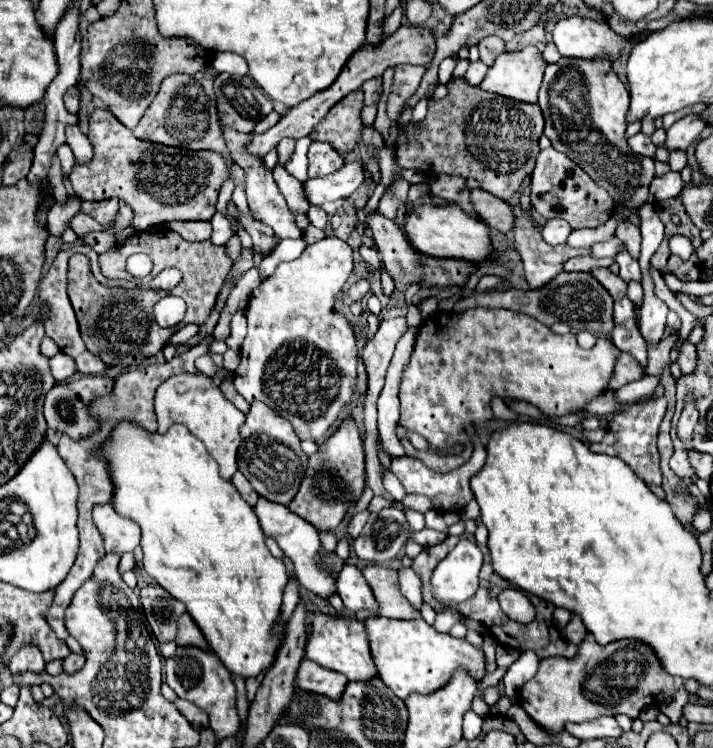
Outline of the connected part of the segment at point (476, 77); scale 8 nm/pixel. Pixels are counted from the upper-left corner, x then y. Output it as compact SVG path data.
M480 60L478 62L470 62L470 68L466 72L468 84L472 84L472 86L480 84L484 80L484 76L486 76L486 70L488 70L488 66L484 62L480 62Z

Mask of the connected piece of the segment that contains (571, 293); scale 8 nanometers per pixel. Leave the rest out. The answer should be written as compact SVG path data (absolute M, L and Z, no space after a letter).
M560 272L552 282L548 282L544 288L538 290L494 290L488 294L474 294L468 298L460 298L454 304L454 312L464 312L468 308L508 308L514 312L528 314L536 318L538 322L552 326L556 322L564 322L572 328L572 332L582 332L588 330L594 336L610 336L614 328L614 300L612 296L604 290L604 286L592 278L588 272Z

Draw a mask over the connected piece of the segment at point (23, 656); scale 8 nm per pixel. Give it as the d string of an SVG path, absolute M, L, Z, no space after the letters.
M24 648L10 660L8 668L14 676L20 676L22 672L42 674L44 672L44 658L38 648Z

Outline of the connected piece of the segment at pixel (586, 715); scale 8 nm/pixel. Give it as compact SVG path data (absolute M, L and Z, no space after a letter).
M586 632L584 640L578 644L578 654L576 658L564 658L564 656L554 656L554 658L544 658L540 660L540 668L532 680L528 680L520 692L520 704L524 710L536 720L540 726L552 732L560 732L566 722L584 722L584 720L594 720L596 716L616 716L616 714L626 714L630 718L636 718L638 712L646 706L662 706L668 702L674 692L680 688L682 680L670 676L664 666L660 666L660 660L656 652L640 640L616 640L606 646L598 644L590 632Z

